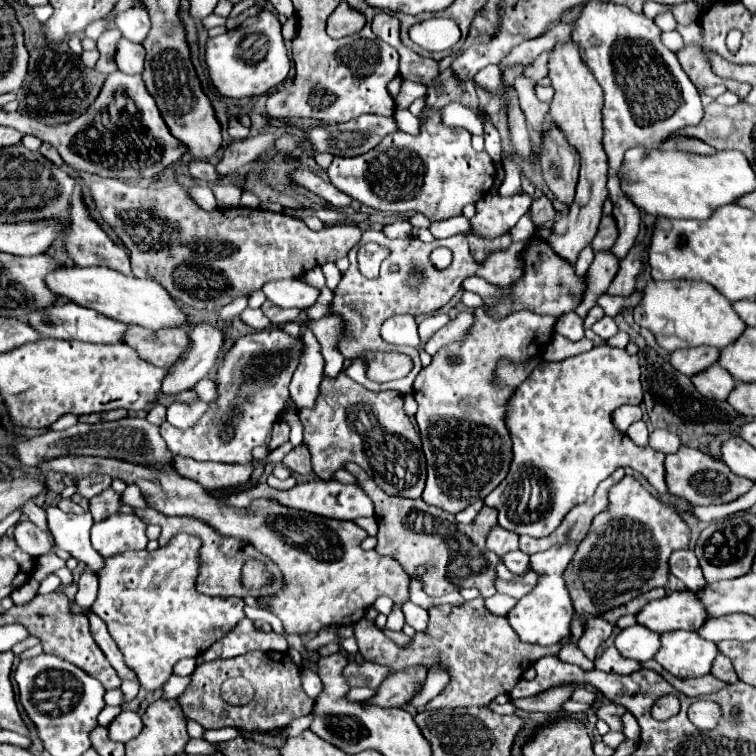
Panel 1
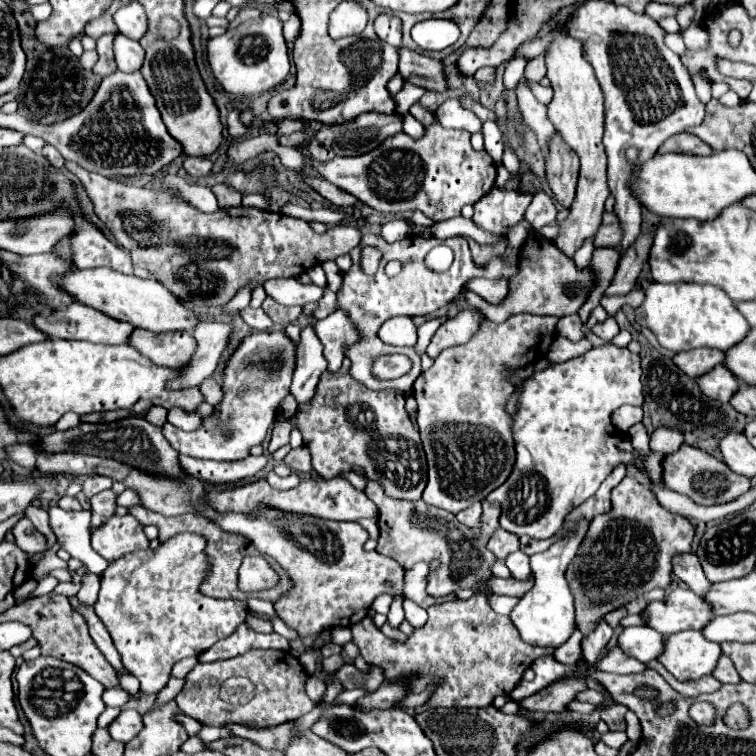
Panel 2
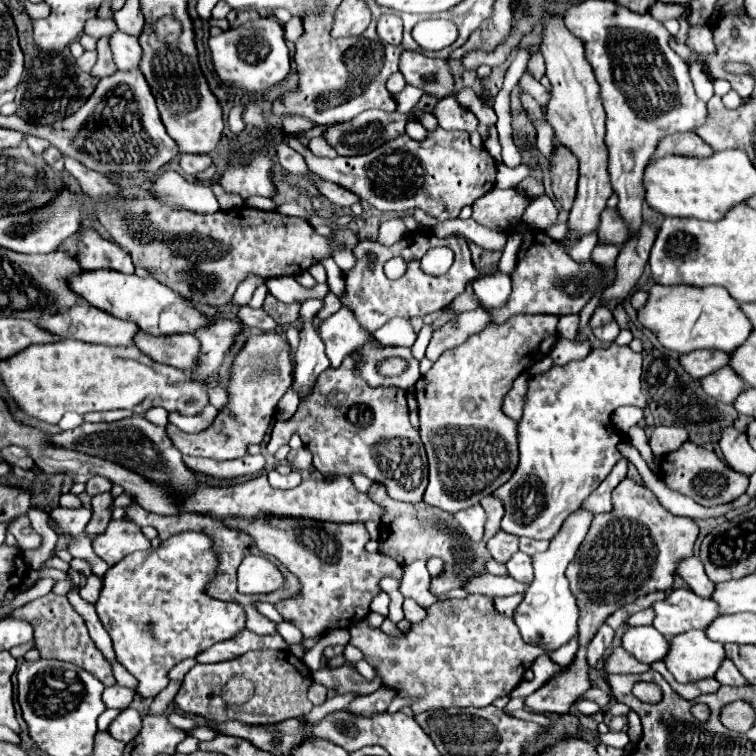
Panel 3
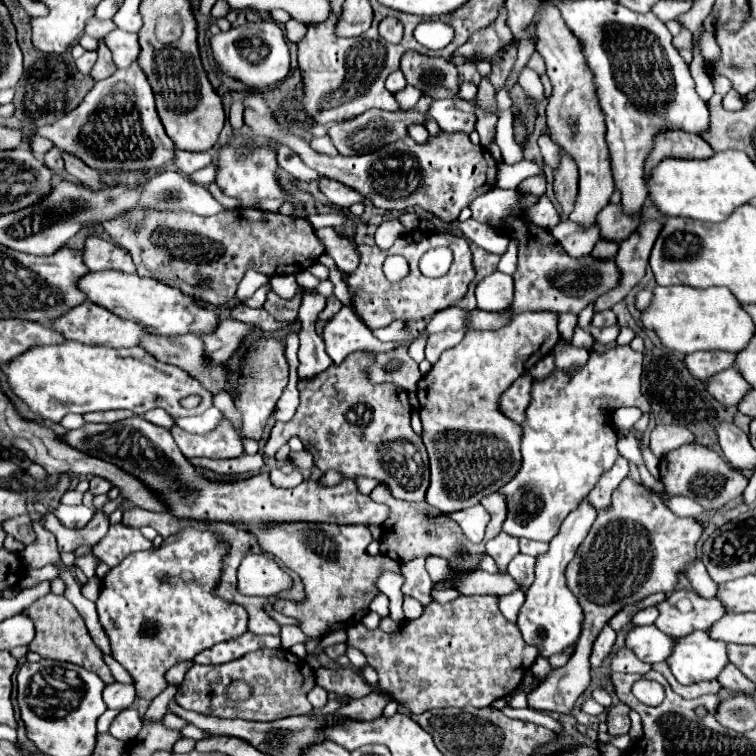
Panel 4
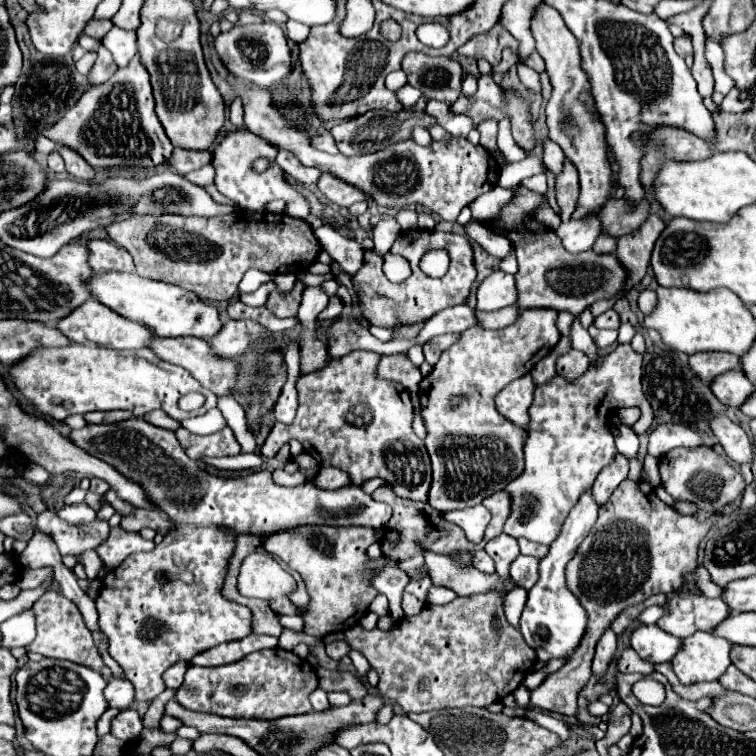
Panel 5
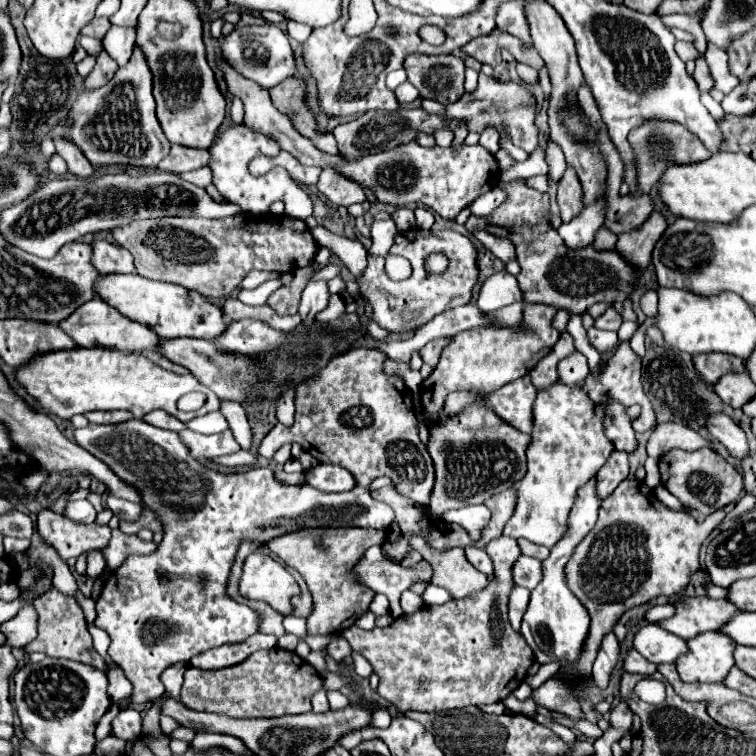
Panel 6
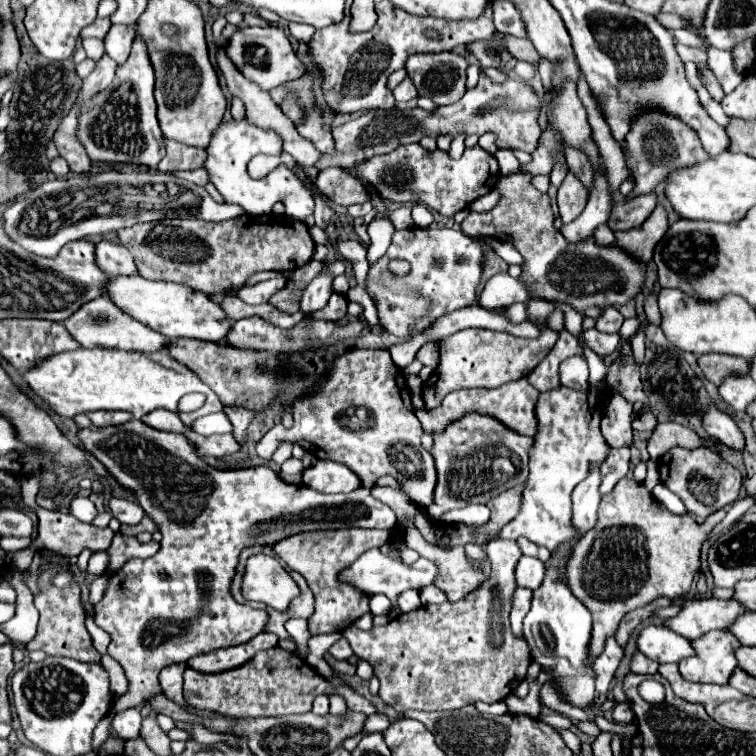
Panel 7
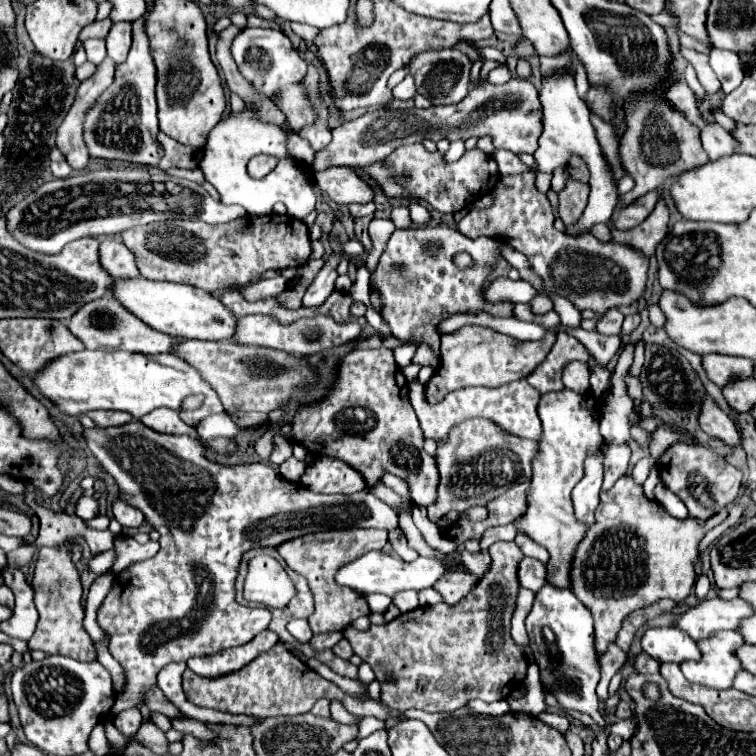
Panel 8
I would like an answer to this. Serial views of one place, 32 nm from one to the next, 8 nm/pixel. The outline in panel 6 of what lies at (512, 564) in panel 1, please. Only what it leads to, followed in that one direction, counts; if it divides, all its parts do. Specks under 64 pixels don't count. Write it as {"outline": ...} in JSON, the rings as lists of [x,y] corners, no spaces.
{"outline":[[[520,556],[514,564],[514,582],[524,588],[536,588],[542,576],[542,562],[530,556]]]}

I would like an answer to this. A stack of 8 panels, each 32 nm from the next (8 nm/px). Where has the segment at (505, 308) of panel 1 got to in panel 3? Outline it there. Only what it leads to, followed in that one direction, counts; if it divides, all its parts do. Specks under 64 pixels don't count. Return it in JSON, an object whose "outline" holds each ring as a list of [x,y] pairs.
{"outline":[[[516,226],[512,232],[520,232],[522,228],[522,244],[518,252],[518,266],[512,274],[512,296],[504,308],[488,310],[496,322],[506,322],[510,316],[520,312],[532,312],[532,314],[578,314],[592,296],[604,292],[608,286],[612,286],[612,280],[616,278],[614,268],[602,268],[588,260],[588,264],[576,264],[564,252],[564,246],[556,240],[552,240],[544,230],[532,228],[532,226]]]}

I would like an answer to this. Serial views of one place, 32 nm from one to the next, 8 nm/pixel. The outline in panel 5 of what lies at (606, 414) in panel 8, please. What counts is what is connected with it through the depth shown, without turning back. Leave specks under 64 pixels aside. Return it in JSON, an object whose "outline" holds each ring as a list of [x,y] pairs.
{"outline":[[[618,408],[612,410],[608,426],[612,428],[612,434],[616,436],[616,448],[618,448],[618,452],[622,452],[628,458],[634,458],[636,452],[638,452],[638,444],[640,442],[638,442],[636,432],[618,418]]]}

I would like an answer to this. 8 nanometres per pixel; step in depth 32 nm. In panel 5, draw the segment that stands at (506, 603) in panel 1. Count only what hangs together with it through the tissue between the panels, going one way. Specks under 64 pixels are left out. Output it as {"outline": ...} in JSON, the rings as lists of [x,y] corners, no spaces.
{"outline":[[[514,586],[508,594],[506,594],[506,602],[504,602],[504,610],[506,610],[506,618],[514,624],[514,628],[518,628],[520,622],[520,614],[524,610],[524,604],[528,600],[528,590]]]}

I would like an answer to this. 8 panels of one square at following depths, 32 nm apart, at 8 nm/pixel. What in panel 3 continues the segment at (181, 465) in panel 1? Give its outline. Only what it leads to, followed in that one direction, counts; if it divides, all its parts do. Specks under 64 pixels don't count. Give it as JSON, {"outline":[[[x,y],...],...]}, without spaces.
{"outline":[[[256,454],[256,456],[242,456],[236,460],[210,460],[210,458],[190,458],[184,456],[184,462],[194,470],[194,472],[204,472],[210,474],[214,478],[220,480],[230,480],[230,478],[238,478],[238,476],[246,476],[246,474],[256,474],[260,470],[264,470],[264,456]]]}

